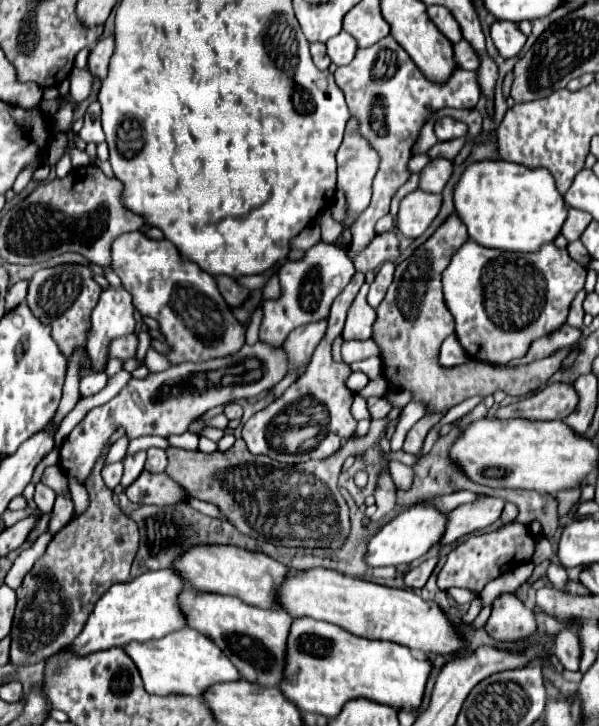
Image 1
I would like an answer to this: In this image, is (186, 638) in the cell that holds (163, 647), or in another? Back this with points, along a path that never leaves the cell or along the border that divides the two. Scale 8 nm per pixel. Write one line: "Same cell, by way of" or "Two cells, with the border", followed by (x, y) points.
Same cell, by way of (174, 637)

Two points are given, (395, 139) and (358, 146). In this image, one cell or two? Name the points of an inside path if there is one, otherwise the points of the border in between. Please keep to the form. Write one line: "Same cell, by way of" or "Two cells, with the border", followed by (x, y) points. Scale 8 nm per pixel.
Two cells, with the border (371, 200), (373, 181), (379, 170), (380, 155), (374, 150), (368, 139), (364, 138), (363, 133), (360, 132), (357, 117), (351, 115)

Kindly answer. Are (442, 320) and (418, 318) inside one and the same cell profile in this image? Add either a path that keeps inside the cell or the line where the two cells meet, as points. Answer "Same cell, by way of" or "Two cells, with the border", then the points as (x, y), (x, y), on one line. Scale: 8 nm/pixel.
Same cell, by way of (430, 325)

